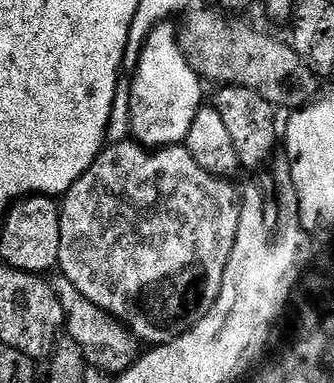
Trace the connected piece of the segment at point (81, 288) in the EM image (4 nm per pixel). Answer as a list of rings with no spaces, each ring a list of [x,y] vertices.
[[[135,141],[105,146],[90,165],[90,169],[86,169],[86,173],[82,173],[82,177],[78,177],[78,181],[74,181],[74,185],[70,185],[70,189],[62,197],[60,203],[62,245],[58,264],[59,274],[68,278],[75,289],[82,293],[82,297],[86,297],[86,301],[98,305],[98,309],[107,311],[113,319],[119,319],[141,344],[159,345],[168,343],[171,339],[177,339],[179,335],[186,333],[194,325],[198,325],[198,321],[202,321],[202,317],[210,313],[222,289],[222,276],[226,273],[226,261],[230,261],[230,253],[234,250],[234,241],[238,237],[238,221],[242,202],[241,192],[235,191],[228,183],[231,182],[227,178],[206,173],[206,169],[202,169],[202,165],[198,165],[198,161],[190,157],[188,148],[184,145],[161,147],[151,153],[149,148],[141,147]]]

